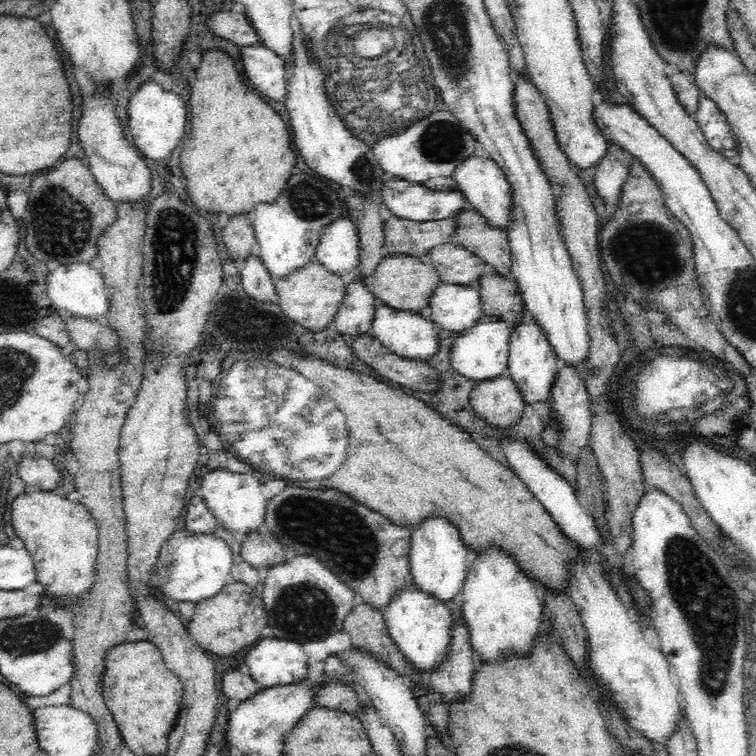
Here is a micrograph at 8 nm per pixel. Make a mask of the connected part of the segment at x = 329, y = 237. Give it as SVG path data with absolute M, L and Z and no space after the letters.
M348 217L336 218L323 228L315 257L330 272L344 276L359 265L360 237Z

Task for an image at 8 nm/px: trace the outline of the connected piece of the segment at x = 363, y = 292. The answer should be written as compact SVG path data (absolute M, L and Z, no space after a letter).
M357 276L346 288L334 324L342 337L370 331L375 314L375 296L369 291L366 277Z

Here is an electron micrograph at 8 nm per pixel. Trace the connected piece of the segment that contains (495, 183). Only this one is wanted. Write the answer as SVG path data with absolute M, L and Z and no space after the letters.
M472 154L462 158L456 167L452 176L457 183L457 191L464 195L468 205L484 216L490 226L506 230L512 212L512 188L498 163L490 157L482 158Z

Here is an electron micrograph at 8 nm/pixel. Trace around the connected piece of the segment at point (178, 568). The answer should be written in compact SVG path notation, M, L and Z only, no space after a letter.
M176 531L161 546L156 563L160 582L156 584L156 587L164 597L172 601L200 603L224 589L227 584L226 578L231 574L233 564L230 546L214 532L210 534L189 532L186 536L186 533Z

